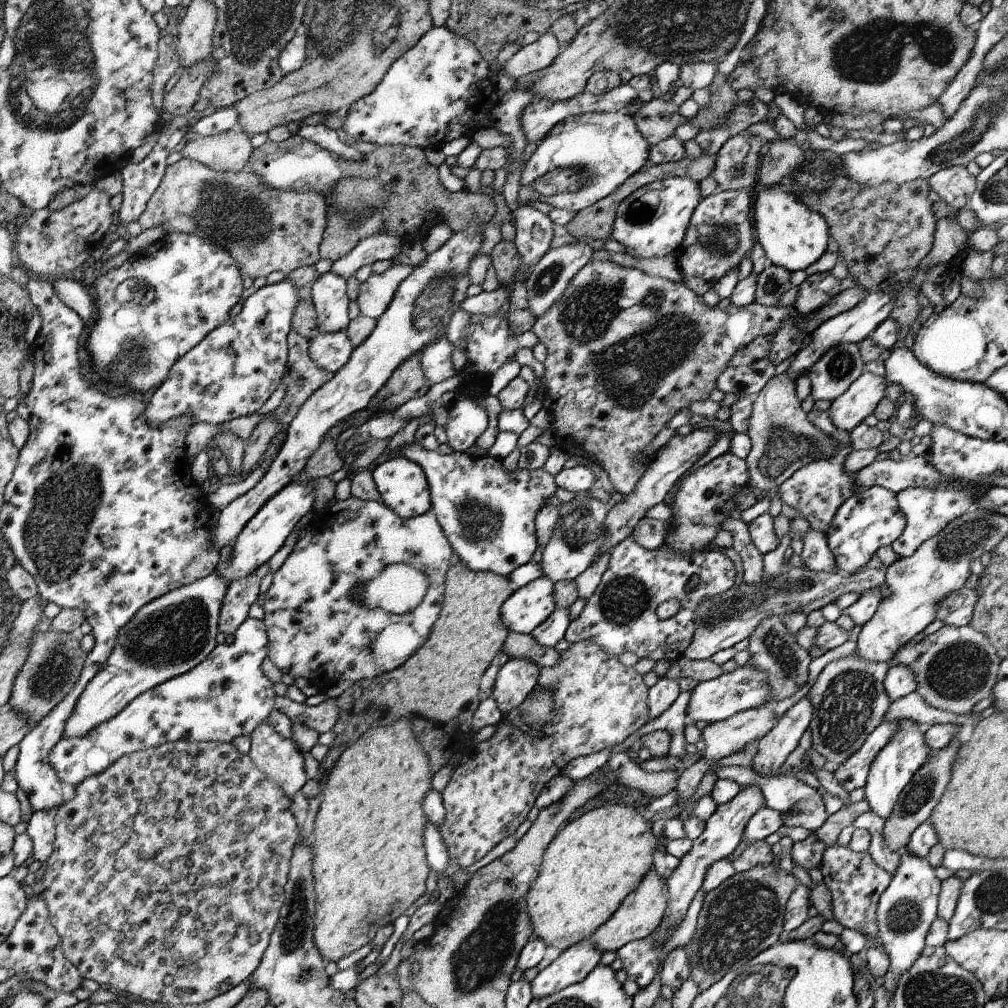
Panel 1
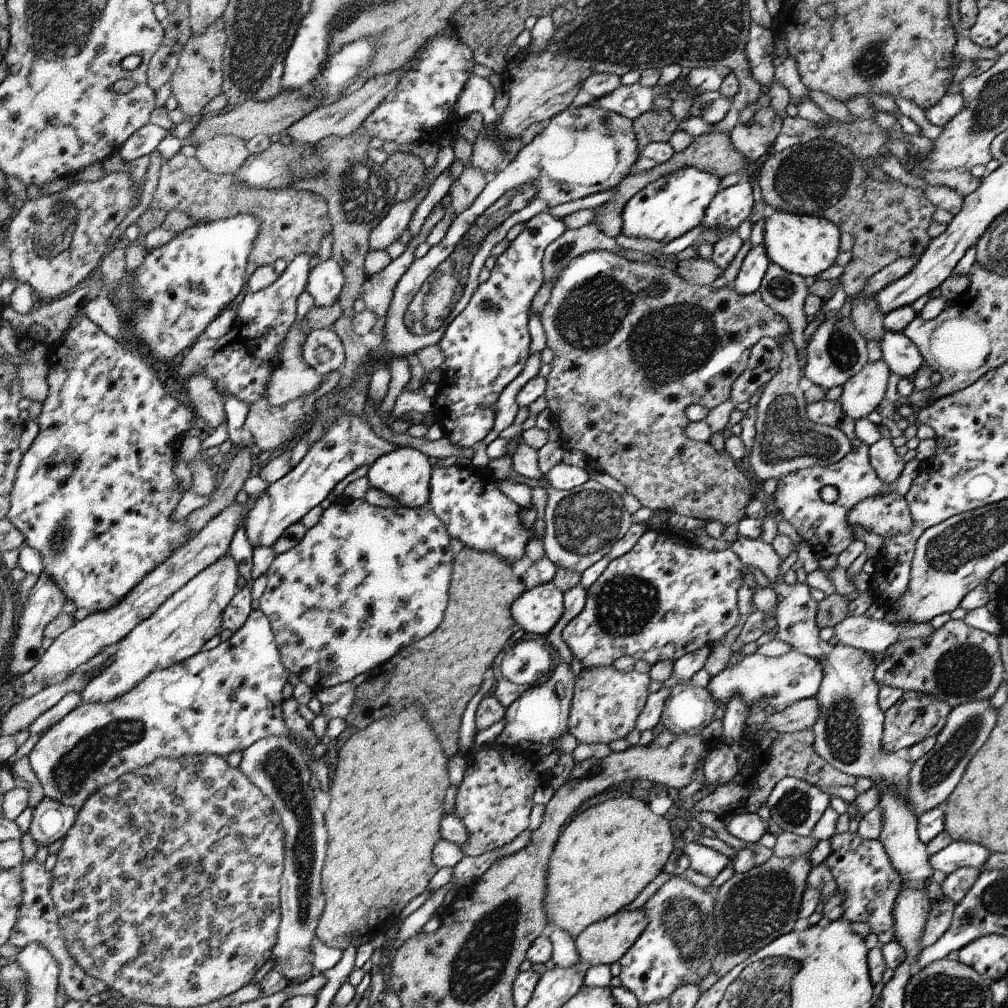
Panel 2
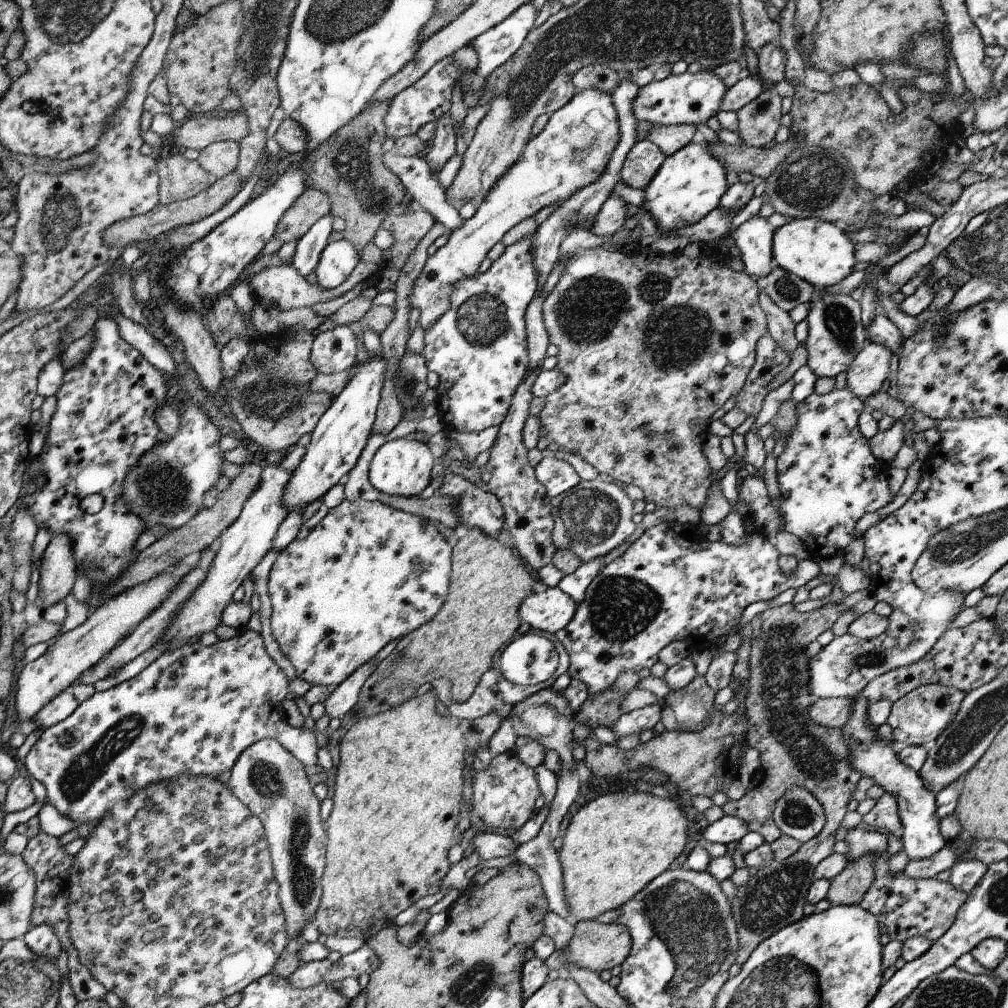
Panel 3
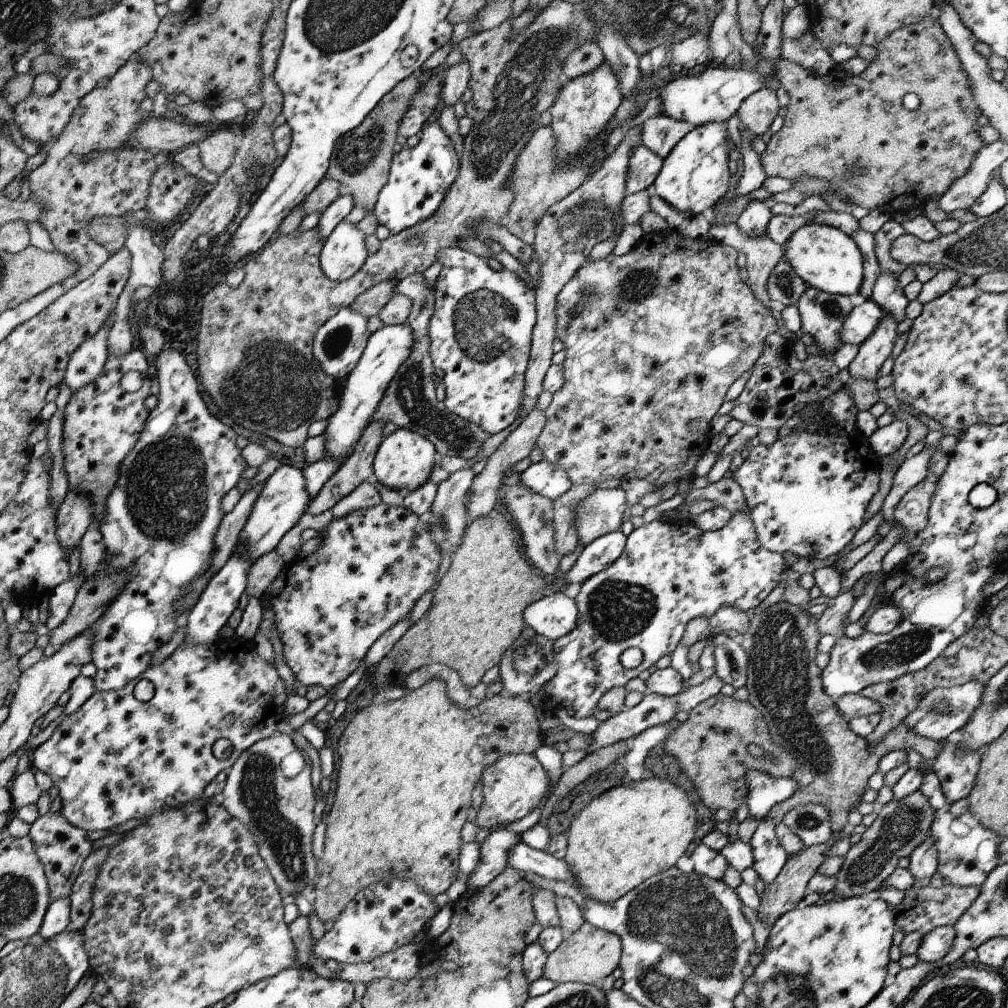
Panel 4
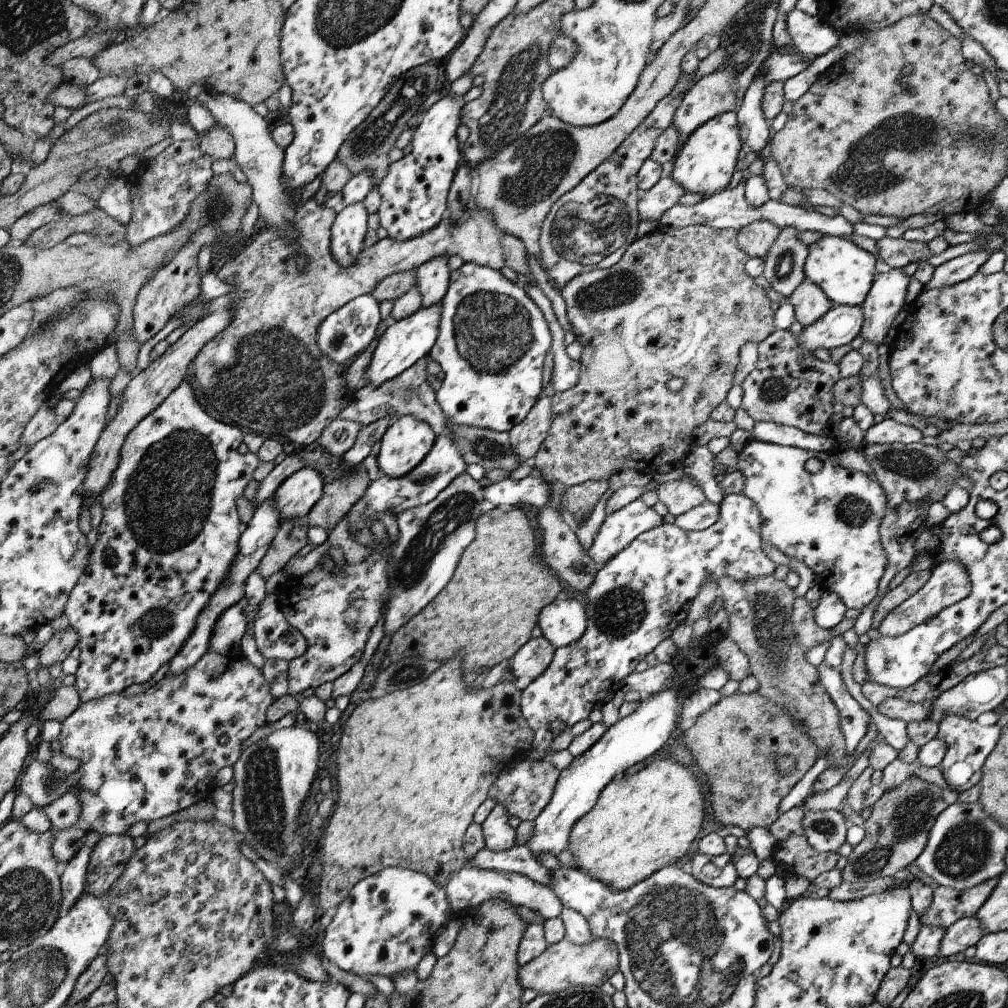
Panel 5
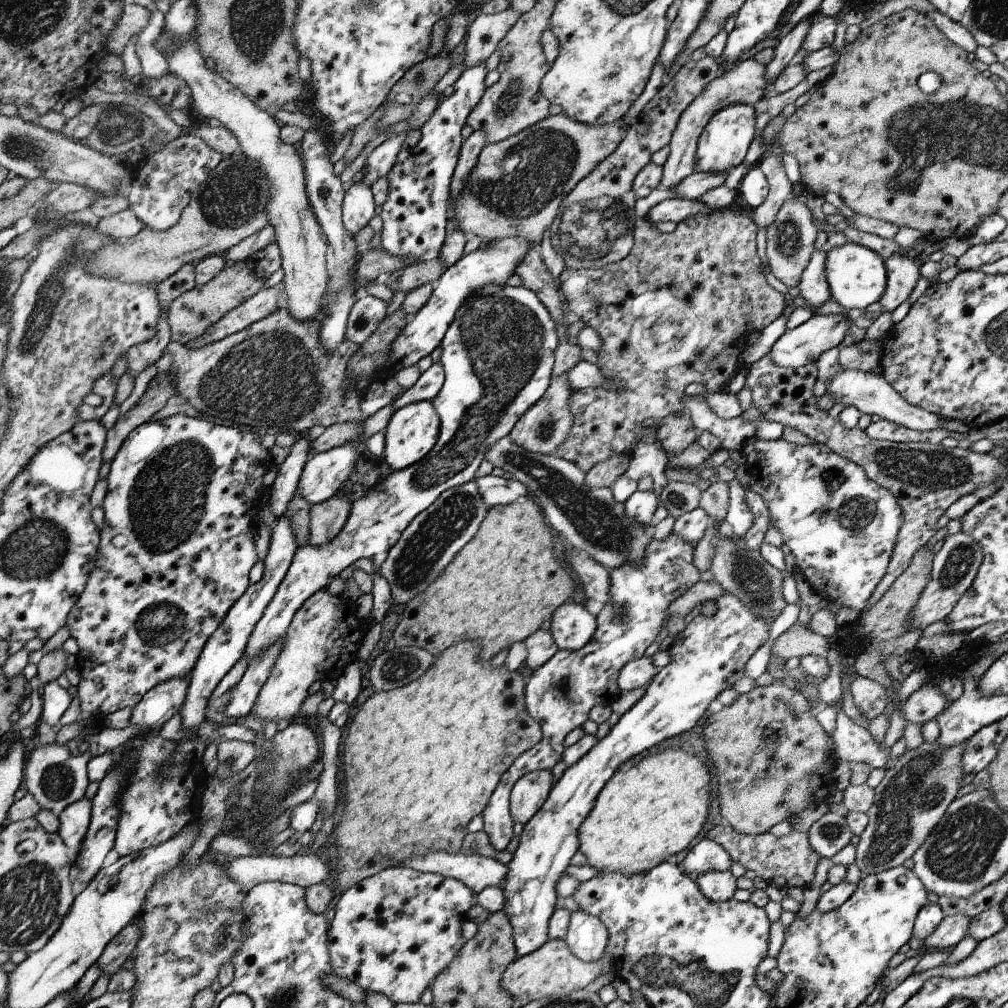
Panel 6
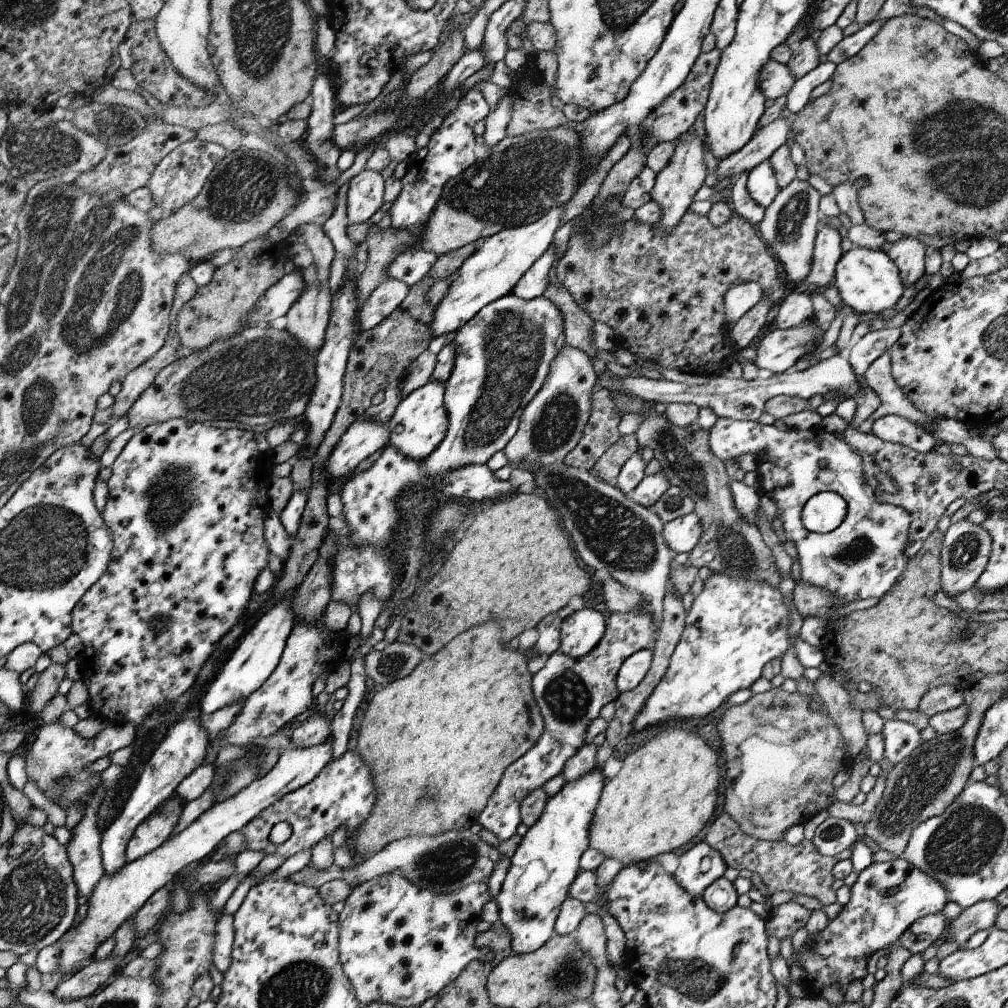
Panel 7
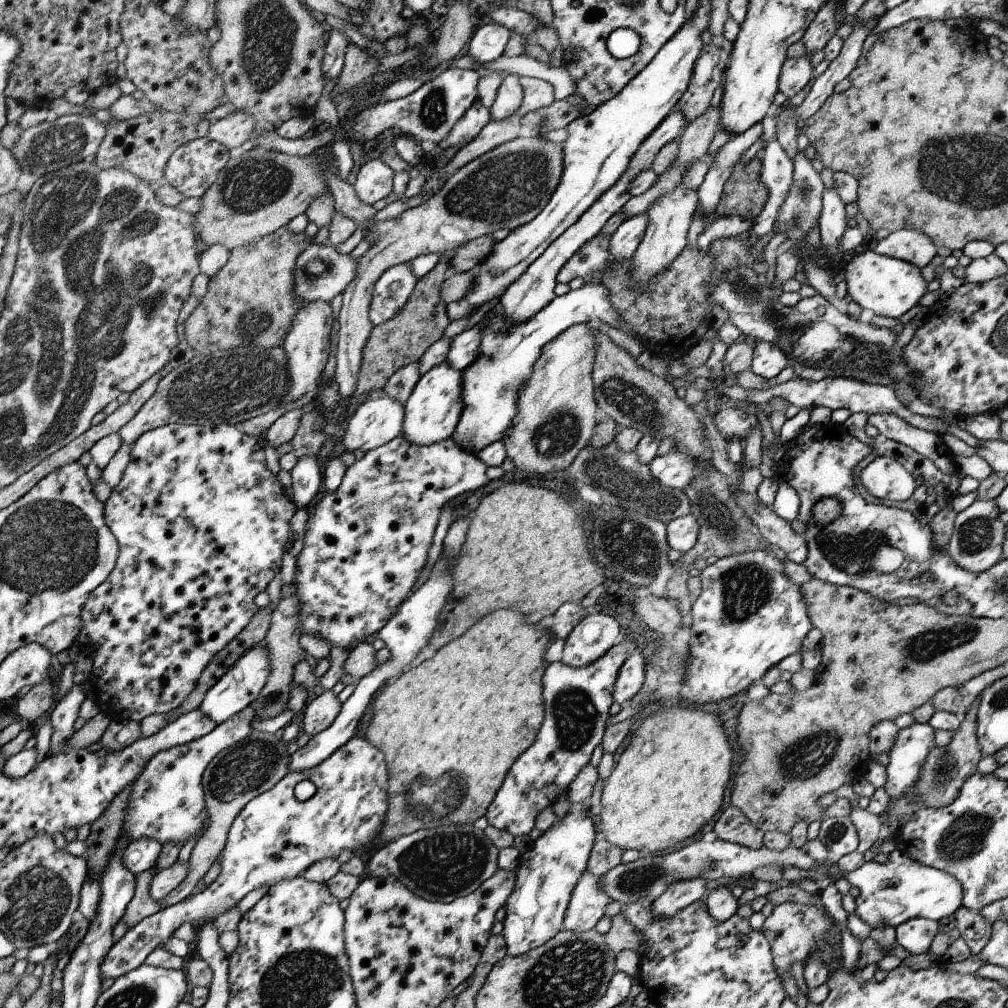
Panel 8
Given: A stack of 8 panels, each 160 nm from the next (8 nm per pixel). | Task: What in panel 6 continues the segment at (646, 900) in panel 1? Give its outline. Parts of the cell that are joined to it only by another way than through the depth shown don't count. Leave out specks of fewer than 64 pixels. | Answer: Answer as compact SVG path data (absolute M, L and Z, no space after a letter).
M549 939L537 951L519 957L516 963L510 964L502 978L502 986L510 997L520 1001L524 1006L545 997L566 997L572 992L587 989L601 975L612 973L613 964L614 958L609 953L603 955L598 961L585 961L569 949L564 939Z

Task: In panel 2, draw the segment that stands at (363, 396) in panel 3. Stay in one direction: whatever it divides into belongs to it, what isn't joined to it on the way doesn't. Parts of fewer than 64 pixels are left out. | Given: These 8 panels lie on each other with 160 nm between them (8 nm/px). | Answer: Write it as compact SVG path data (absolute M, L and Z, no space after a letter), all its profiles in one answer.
M342 414L328 432L308 448L304 458L286 476L270 483L268 490L252 504L244 524L248 541L253 548L273 546L288 526L301 522L303 516L319 506L348 474L360 466L371 466L380 456L396 448L396 444L376 436L366 416Z

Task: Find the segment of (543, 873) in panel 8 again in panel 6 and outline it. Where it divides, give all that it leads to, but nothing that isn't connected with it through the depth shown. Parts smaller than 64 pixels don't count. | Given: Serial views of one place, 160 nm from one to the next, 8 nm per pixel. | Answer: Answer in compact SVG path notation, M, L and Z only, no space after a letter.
M728 592L715 600L718 611L710 618L697 615L685 629L674 638L669 648L670 663L661 668L658 674L646 687L645 695L608 731L608 734L575 764L568 766L562 777L557 780L549 799L541 811L524 826L520 836L520 845L512 855L509 863L509 875L503 881L501 889L506 898L505 908L513 922L514 937L517 942L518 957L524 957L540 949L549 940L549 921L558 910L558 896L555 892L556 882L565 875L566 868L571 865L571 859L579 851L579 837L581 825L596 807L598 796L612 777L619 771L619 767L626 761L650 750L694 725L712 702L726 688L732 688L736 680L745 676L745 664L755 652L761 648L768 638L770 625L761 616L756 616L748 610L737 596Z

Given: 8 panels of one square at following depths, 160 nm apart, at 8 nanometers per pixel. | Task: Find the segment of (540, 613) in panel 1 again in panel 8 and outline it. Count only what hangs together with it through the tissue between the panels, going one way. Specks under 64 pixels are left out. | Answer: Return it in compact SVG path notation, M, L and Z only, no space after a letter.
M603 612L590 614L582 618L561 643L561 662L572 668L584 668L606 656L623 639L624 631L614 618Z

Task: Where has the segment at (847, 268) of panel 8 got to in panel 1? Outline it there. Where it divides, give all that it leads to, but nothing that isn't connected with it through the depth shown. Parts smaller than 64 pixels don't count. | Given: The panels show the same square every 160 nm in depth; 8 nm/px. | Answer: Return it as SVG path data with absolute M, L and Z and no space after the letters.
M780 185L756 189L755 196L755 234L765 255L774 265L784 267L790 272L804 270L826 252L831 236L829 226L819 212L814 212L814 209L806 206L792 191L787 191Z

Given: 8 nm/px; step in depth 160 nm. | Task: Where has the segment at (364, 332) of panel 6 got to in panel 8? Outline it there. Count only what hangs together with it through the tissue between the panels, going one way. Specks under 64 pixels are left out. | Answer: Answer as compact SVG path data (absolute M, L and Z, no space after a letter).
M408 262L388 268L373 291L373 303L369 307L369 318L373 326L393 318L410 302L418 278L410 272Z

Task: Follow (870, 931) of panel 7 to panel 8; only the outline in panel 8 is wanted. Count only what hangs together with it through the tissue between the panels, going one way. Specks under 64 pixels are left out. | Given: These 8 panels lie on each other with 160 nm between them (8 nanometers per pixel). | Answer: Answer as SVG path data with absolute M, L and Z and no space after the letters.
M899 849L889 854L888 862L878 864L870 861L865 862L857 870L850 872L842 872L840 868L834 868L832 872L836 884L840 879L848 881L852 886L858 888L860 894L856 900L855 914L871 928L876 926L892 926L896 927L919 917L940 921L951 914L957 912L958 907L962 907L964 890L962 884L948 872L924 866Z

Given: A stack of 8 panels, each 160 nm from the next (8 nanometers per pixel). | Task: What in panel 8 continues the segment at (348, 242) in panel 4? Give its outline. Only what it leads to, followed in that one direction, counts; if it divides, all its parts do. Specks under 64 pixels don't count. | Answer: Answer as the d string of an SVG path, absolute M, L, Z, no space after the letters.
M372 160L360 168L353 188L364 204L373 205L393 192L394 176L394 170L384 161Z

